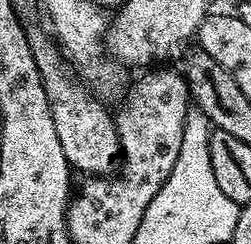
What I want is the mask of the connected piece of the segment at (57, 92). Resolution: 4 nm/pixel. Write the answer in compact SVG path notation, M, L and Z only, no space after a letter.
M30 29L27 39L30 51L41 74L49 110L53 117L53 128L61 143L61 150L74 171L87 176L110 175L118 165L122 150L117 136L114 115L97 102L78 82L70 62L67 61L58 43L46 31Z

